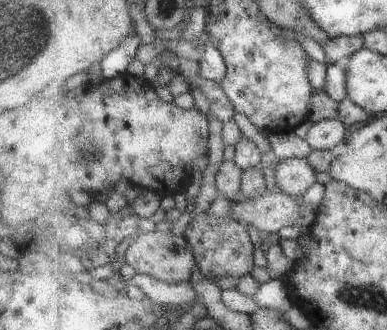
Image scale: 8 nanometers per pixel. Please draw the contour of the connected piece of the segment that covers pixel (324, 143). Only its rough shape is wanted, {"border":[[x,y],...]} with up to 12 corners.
{"border":[[325,119],[306,139],[315,149],[338,152],[347,143],[341,120]]}

